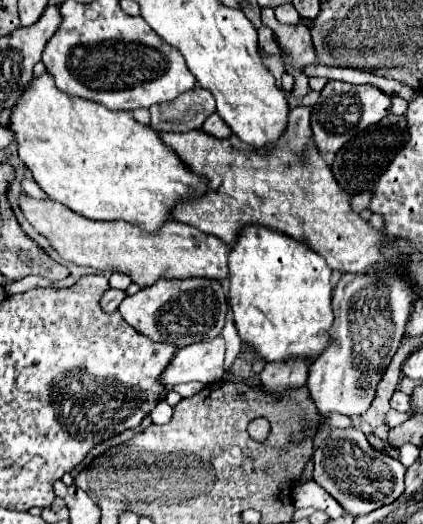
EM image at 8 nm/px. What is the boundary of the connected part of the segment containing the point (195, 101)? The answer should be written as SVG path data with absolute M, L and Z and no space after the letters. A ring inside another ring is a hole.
M195 85L171 103L157 103L151 109L151 127L155 131L191 131L201 129L205 119L215 113L211 91Z

